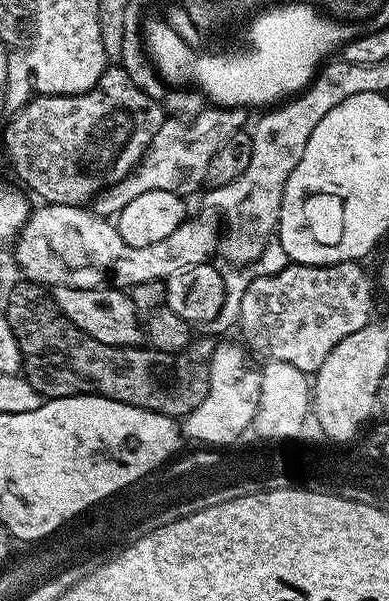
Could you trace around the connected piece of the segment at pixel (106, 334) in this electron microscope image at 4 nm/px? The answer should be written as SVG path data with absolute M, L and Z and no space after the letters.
M108 285L91 289L59 286L51 294L63 315L100 344L112 347L137 347L144 344L145 331L139 313L134 308L132 296L122 288Z

